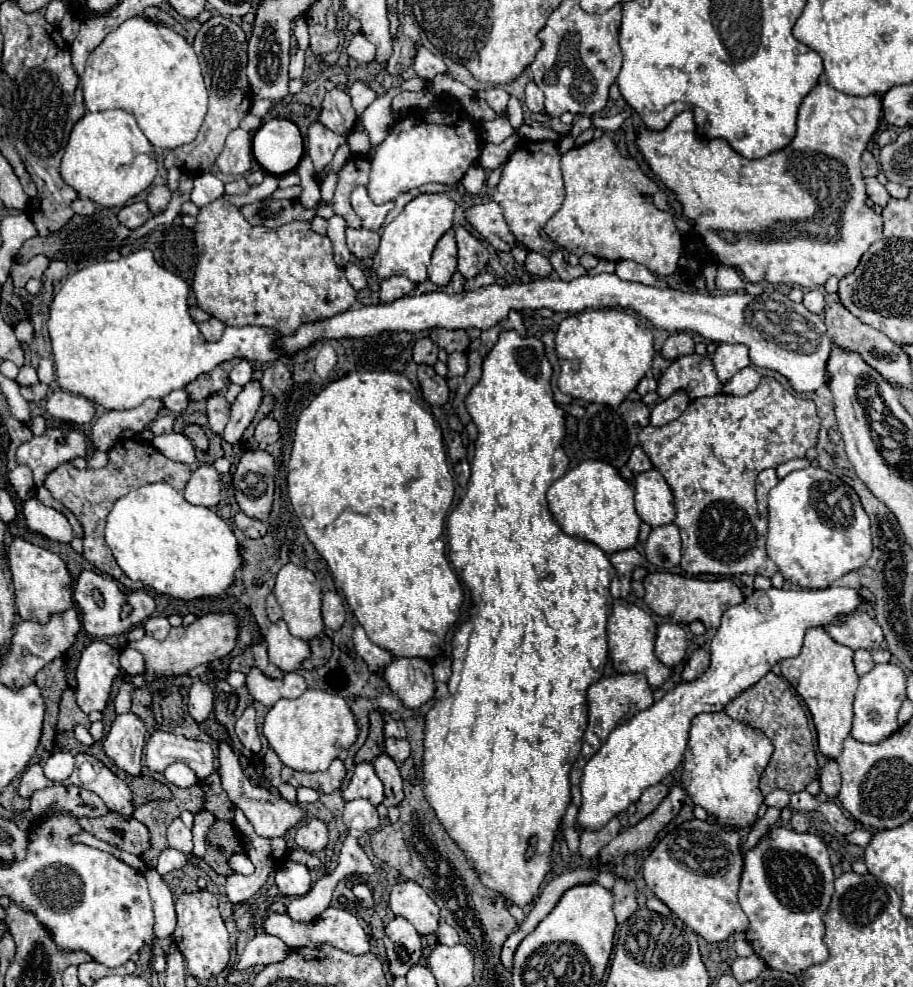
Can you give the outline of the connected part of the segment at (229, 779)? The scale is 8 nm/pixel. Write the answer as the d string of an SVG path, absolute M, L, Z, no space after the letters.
M219 742L219 776L221 776L221 786L227 792L229 800L233 802L233 806L241 808L243 814L247 816L247 820L253 824L255 832L263 838L275 838L275 836L283 836L289 828L293 828L303 816L305 810L301 810L297 804L287 802L279 796L271 796L267 790L251 786L245 770L239 764L239 758L235 756L233 748L227 742Z

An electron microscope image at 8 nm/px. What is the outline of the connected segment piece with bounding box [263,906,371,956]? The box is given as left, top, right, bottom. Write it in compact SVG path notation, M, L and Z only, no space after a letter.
M335 906L327 908L317 920L313 920L313 922L309 922L309 924L295 922L295 920L291 920L291 918L285 916L285 914L271 914L271 916L265 920L263 928L265 928L267 934L281 938L287 946L317 946L319 942L327 942L327 944L331 944L331 946L335 946L335 948L339 948L339 950L343 950L343 952L355 954L355 956L363 956L363 954L371 952L369 936L367 936L367 932L363 930L363 926L359 924L359 920L357 920L351 912L347 912L347 910L343 910L343 908L335 908Z

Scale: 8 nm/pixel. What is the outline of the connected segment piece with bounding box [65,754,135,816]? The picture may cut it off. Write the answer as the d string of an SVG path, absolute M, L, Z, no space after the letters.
M77 754L75 770L65 784L77 784L95 792L111 812L131 816L135 810L129 786L91 754Z

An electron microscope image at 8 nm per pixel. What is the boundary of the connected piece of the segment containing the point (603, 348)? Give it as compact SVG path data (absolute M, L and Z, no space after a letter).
M621 308L583 310L565 318L555 334L555 350L561 364L559 390L573 398L619 406L635 390L639 380L651 368L655 354L653 334L639 318Z

